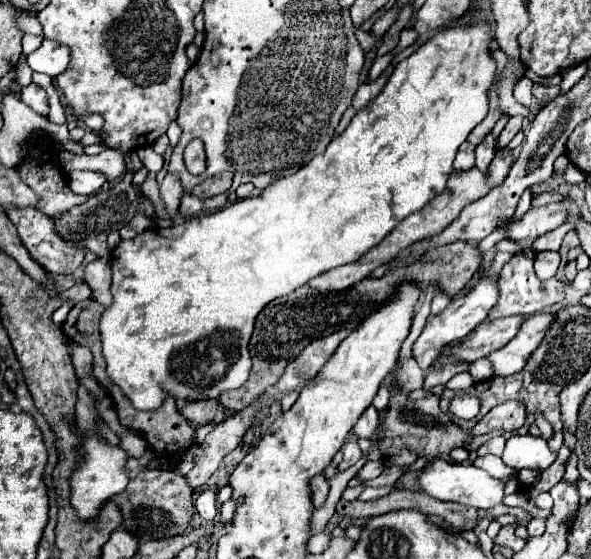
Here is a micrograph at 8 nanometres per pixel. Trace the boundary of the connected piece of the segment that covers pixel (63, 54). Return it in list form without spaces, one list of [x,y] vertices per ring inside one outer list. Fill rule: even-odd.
[[[44,40],[38,50],[34,50],[32,54],[26,56],[26,62],[34,72],[44,72],[44,74],[56,78],[58,74],[62,74],[62,70],[66,70],[66,66],[70,62],[70,52],[62,44]]]

